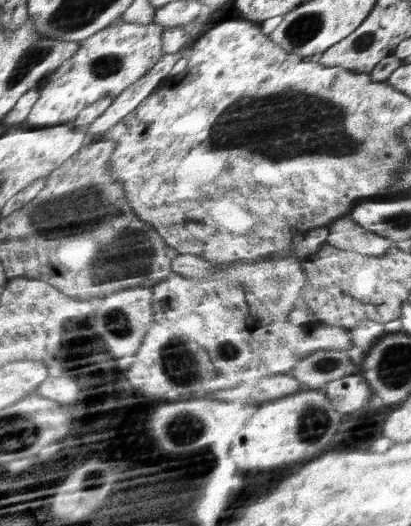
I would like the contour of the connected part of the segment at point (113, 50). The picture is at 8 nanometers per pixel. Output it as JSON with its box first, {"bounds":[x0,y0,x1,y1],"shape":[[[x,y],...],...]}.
{"bounds":[27,23,166,125],"shape":[[[117,23],[80,43],[81,48],[71,60],[62,64],[41,87],[40,101],[27,119],[28,125],[62,125],[74,122],[92,104],[104,97],[120,96],[158,66],[166,56],[163,45],[165,27],[160,24]]]}

